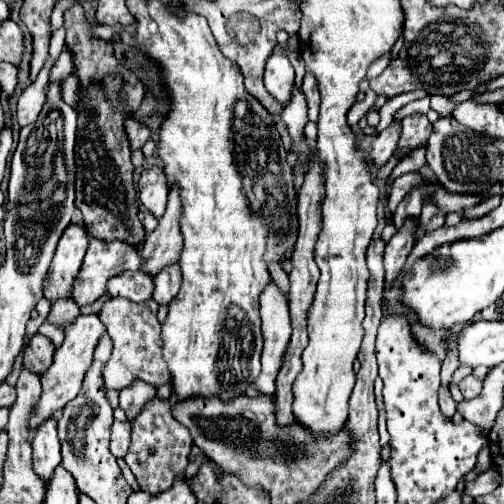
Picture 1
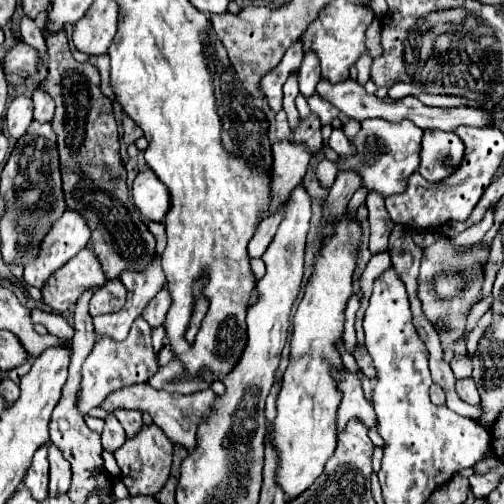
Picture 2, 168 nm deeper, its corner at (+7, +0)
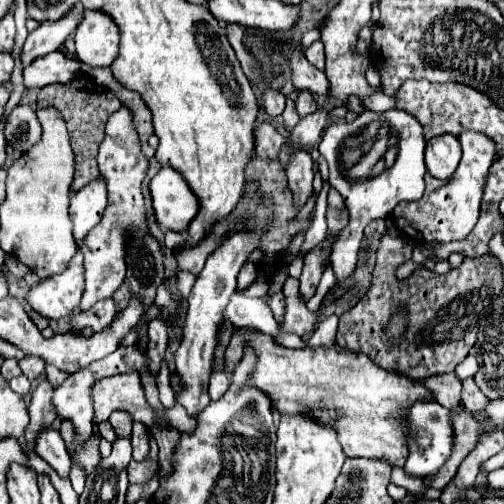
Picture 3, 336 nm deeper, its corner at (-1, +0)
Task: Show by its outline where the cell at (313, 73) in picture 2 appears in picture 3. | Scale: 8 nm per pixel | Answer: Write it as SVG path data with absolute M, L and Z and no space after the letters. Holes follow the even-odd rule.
M320 40L312 42L312 44L304 50L304 56L306 56L306 60L308 60L312 66L316 66L318 70L324 70L324 44L322 44Z

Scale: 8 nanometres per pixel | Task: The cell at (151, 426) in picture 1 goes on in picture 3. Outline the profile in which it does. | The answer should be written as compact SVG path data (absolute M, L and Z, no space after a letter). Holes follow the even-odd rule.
M132 460L132 464L128 464L128 480L130 484L146 484L154 476L154 470L156 470L154 462L148 462L148 460L134 462Z

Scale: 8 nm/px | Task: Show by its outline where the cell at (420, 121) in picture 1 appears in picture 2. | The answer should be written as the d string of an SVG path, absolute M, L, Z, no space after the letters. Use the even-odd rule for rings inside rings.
M364 120L362 130L352 140L358 148L358 154L346 162L338 162L338 170L354 168L362 174L362 186L368 190L380 192L384 198L396 192L402 192L408 184L408 176L418 168L422 130L412 124L412 120L388 122L388 120Z

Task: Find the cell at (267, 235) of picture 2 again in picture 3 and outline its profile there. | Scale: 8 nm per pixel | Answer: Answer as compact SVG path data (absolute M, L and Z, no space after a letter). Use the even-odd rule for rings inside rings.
M246 262L238 274L238 290L244 290L248 288L254 280L256 280L256 264L254 262Z

